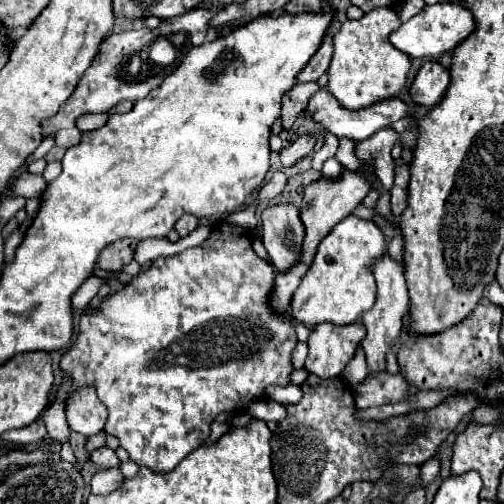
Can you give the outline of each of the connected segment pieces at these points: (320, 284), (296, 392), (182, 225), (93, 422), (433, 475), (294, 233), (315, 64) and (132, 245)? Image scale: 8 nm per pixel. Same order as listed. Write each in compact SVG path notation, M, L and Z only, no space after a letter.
M348 216L338 222L320 242L312 266L292 296L292 318L308 326L316 326L318 322L330 322L336 326L358 322L376 302L376 280L372 270L376 260L384 254L386 238L372 220Z
M268 386L266 388L266 396L280 402L280 404L294 404L294 402L300 402L302 400L302 388L300 386Z
M182 216L178 222L176 222L176 230L178 230L178 234L180 236L188 236L190 232L194 232L196 228L198 228L198 218L196 216Z
M82 386L70 394L66 402L66 420L72 430L82 436L92 436L102 432L106 422L106 408L96 396L96 388Z
M436 454L436 456L432 456L428 462L424 462L424 464L420 466L420 478L422 478L424 484L430 484L430 482L434 482L438 476L440 476L440 456Z
M292 204L268 206L262 212L262 242L276 272L288 272L300 262L306 236L298 208Z
M328 32L320 44L320 48L316 50L316 54L312 56L312 60L304 66L304 70L298 74L300 82L310 82L310 80L318 80L326 70L328 64L332 60L332 32Z
M118 240L116 244L110 244L100 254L98 268L108 270L108 272L120 272L122 266L126 266L134 260L134 250L138 244L140 244L138 240Z

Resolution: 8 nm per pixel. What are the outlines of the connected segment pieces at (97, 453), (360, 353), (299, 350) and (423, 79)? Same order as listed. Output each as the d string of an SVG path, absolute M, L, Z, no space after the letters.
M102 446L102 448L94 450L92 456L90 456L90 460L96 462L96 464L100 464L102 468L120 468L120 460L118 460L116 452L112 448L108 448L108 446Z
M361 347L358 348L354 358L347 364L342 373L342 379L355 386L362 382L368 375L365 353Z
M298 342L294 352L292 353L292 365L294 369L303 368L305 365L305 360L308 355L308 345L306 342Z
M428 60L420 68L418 76L414 78L410 96L414 104L436 106L444 98L444 92L448 90L448 86L450 86L448 68L444 68L438 60Z

